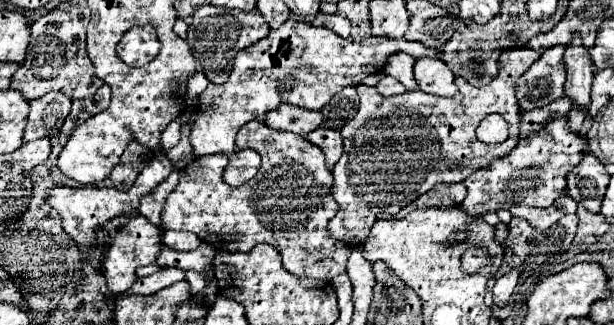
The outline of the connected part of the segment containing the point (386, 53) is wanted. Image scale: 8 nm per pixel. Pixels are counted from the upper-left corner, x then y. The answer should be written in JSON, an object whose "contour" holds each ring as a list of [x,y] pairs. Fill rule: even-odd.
{"contour":[[[288,19],[276,31],[248,49],[236,55],[234,71],[224,85],[210,85],[200,95],[198,119],[192,125],[190,143],[194,155],[212,155],[226,153],[230,157],[228,167],[224,171],[224,181],[228,185],[244,185],[250,181],[258,167],[260,155],[256,151],[236,151],[234,139],[242,125],[252,119],[264,119],[268,111],[278,107],[278,103],[292,103],[304,109],[320,111],[332,95],[342,91],[344,87],[356,87],[372,73],[382,71],[388,57],[396,51],[406,51],[412,57],[440,57],[436,49],[426,49],[422,43],[388,37],[368,37],[364,43],[354,43],[338,37],[336,33],[312,27],[298,19]]]}

